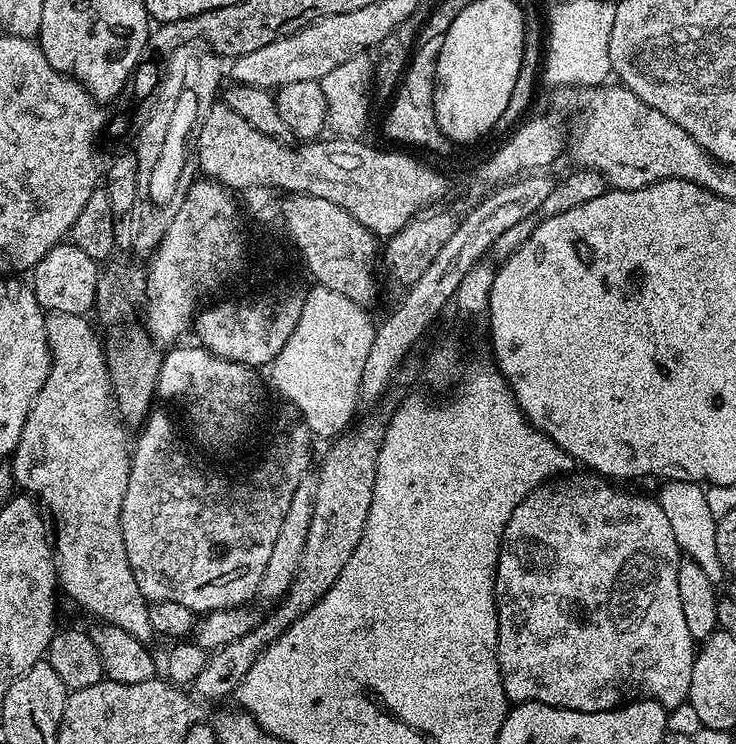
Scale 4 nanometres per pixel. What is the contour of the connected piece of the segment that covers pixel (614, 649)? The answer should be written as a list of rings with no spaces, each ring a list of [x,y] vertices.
[[[572,474],[567,478],[560,478],[555,482],[545,483],[543,486],[532,491],[516,507],[514,514],[510,514],[510,522],[506,522],[506,530],[502,534],[500,553],[498,554],[498,562],[496,563],[496,613],[498,614],[498,650],[496,651],[496,657],[498,658],[498,666],[502,674],[504,693],[508,695],[509,701],[515,702],[516,704],[524,704],[527,700],[533,700],[534,702],[549,704],[555,708],[569,708],[575,712],[609,712],[612,708],[621,707],[625,702],[634,700],[653,700],[661,704],[664,709],[673,710],[672,708],[678,707],[679,704],[683,705],[688,699],[690,674],[694,666],[697,649],[697,645],[694,643],[690,634],[690,629],[686,627],[686,617],[682,614],[682,598],[678,598],[678,570],[680,569],[682,553],[678,542],[674,538],[674,530],[670,530],[670,522],[662,510],[659,499],[652,497],[651,500],[650,497],[639,496],[636,492],[623,492],[620,489],[623,487],[617,486],[615,483],[609,482],[607,479],[601,478],[596,474],[584,474],[588,476],[576,475]]]

